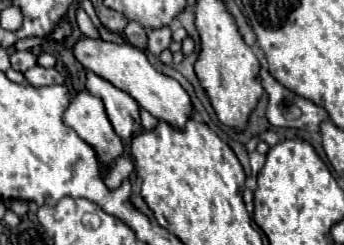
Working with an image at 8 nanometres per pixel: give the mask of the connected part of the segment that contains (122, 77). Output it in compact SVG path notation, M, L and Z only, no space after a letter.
M79 38L73 44L73 56L83 64L83 68L95 72L97 76L105 78L113 86L127 92L141 108L153 114L157 120L167 120L175 128L183 128L187 118L191 116L191 100L189 94L181 88L181 84L161 72L157 72L151 62L147 60L145 52L131 46L131 44L115 44L103 38Z

